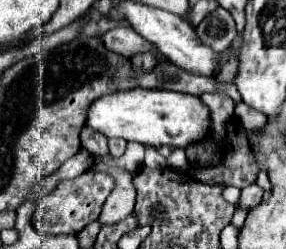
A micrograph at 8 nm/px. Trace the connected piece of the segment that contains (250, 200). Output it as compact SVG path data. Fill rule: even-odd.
M248 185L248 187L244 187L242 193L240 193L240 201L238 201L236 207L242 207L242 209L252 209L252 207L256 207L256 205L262 201L262 193L264 193L264 191L262 191L258 185Z

